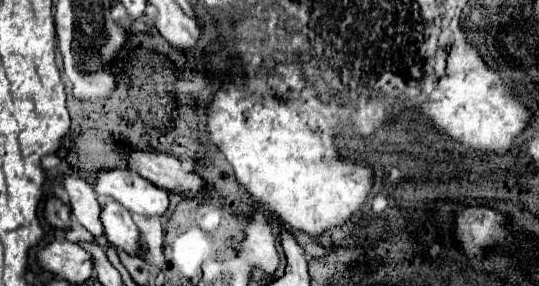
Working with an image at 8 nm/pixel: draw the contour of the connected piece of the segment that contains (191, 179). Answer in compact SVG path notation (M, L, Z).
M127 149L127 169L147 177L151 183L157 183L161 189L187 193L191 197L201 199L199 187L203 181L195 173L185 173L181 163L165 153L157 151L131 151Z

